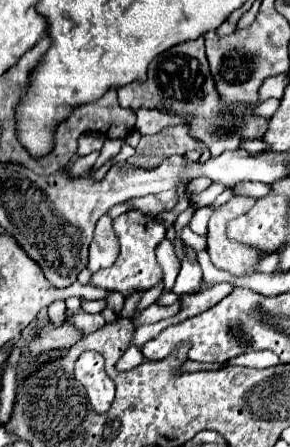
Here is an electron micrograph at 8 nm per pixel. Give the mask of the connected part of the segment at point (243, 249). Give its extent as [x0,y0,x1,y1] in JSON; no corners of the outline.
[207,195,261,275]

